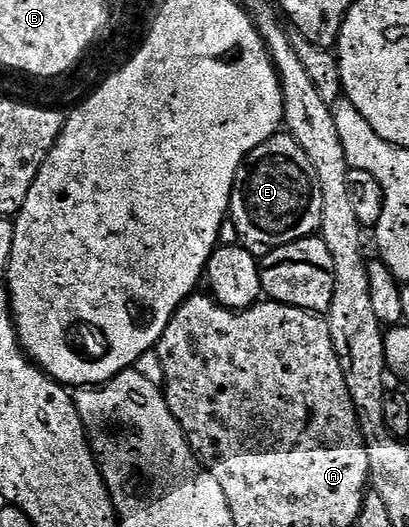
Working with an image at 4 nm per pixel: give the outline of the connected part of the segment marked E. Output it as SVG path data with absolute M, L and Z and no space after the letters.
M289 133L268 137L248 152L234 178L229 222L234 222L237 242L255 257L297 239L309 239L321 228L321 197L308 154Z

